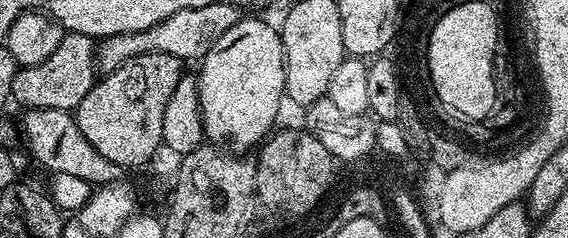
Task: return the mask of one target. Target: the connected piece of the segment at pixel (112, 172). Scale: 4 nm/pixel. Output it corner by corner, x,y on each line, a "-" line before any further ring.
36,107
24,110
23,127
21,123
21,139
27,142
31,155
47,170
47,173
69,173
70,176
81,177
92,185
106,185
118,183
124,178
124,168
113,165
113,161
105,161
89,141
81,129
77,129
74,114
61,109
37,109

